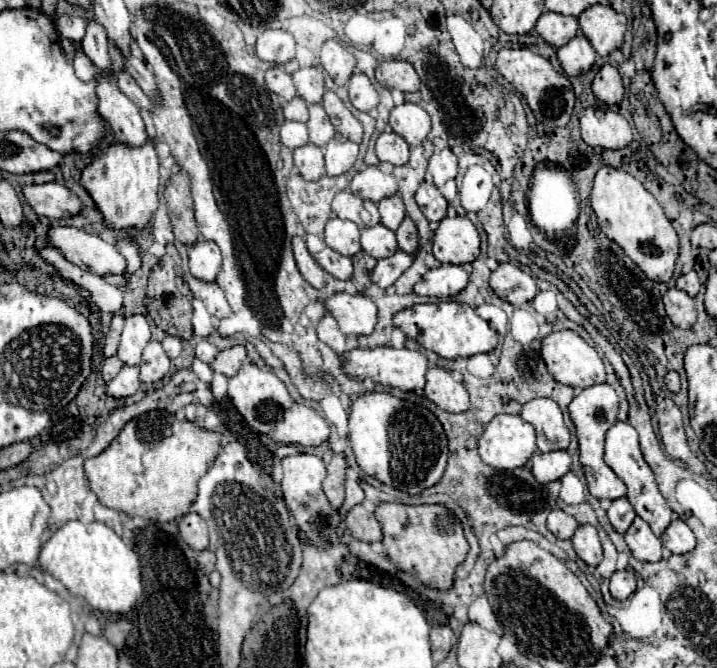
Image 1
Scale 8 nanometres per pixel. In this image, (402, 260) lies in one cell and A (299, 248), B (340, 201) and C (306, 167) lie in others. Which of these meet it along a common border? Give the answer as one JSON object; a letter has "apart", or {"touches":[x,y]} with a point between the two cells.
{"A":"apart","B":"apart","C":"apart"}

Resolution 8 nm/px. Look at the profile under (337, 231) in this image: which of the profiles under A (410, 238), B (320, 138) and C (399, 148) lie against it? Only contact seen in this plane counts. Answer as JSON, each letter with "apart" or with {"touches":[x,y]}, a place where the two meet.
{"A":"apart","B":"apart","C":"apart"}

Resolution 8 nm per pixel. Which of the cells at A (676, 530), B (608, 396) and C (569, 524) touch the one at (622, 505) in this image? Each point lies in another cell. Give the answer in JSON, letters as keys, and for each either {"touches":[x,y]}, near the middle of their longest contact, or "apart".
{"A":"apart","B":{"touches":[616,499]},"C":"apart"}

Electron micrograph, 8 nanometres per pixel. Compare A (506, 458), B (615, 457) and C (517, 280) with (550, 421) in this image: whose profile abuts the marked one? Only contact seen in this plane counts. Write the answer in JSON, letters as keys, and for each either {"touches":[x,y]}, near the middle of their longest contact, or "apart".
{"A":{"touches":[532,427]},"B":"apart","C":"apart"}

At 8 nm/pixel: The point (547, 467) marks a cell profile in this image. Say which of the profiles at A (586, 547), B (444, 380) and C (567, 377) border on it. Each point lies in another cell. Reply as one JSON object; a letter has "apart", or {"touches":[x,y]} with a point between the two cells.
{"A":"apart","B":"apart","C":"apart"}

